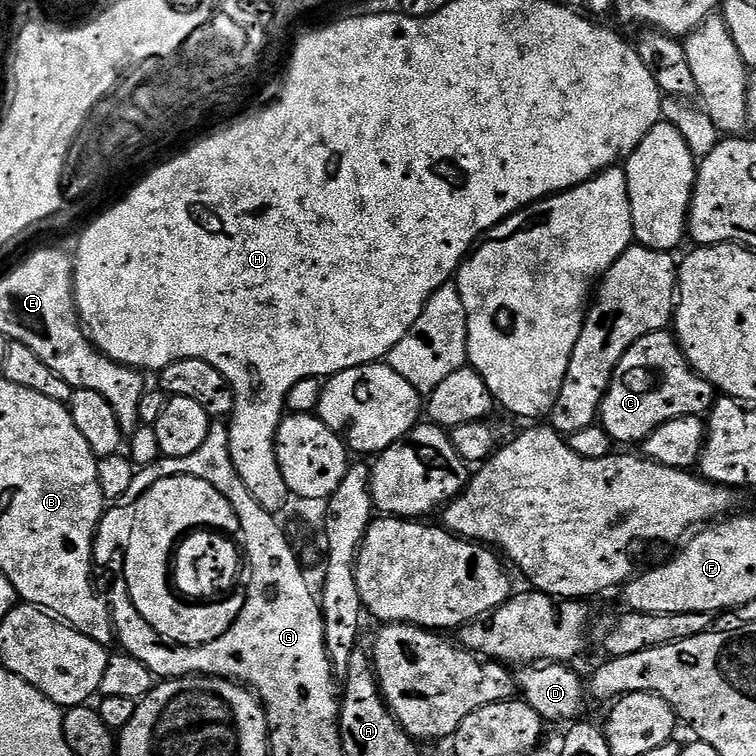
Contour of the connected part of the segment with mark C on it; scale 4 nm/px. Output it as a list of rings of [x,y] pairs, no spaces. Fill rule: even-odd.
[[[671,331],[651,332],[618,362],[600,403],[599,423],[617,445],[643,442],[658,426],[683,416],[703,417],[718,399],[712,383],[688,365],[688,359]]]

